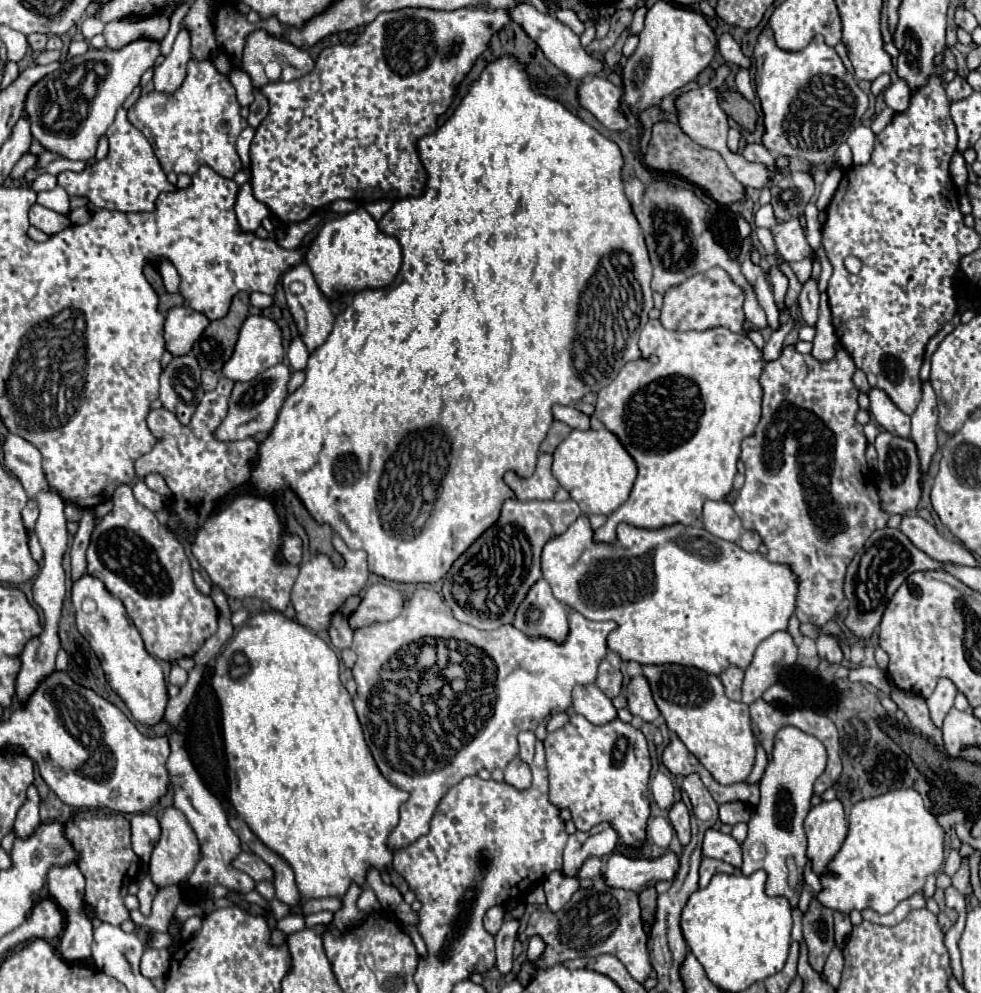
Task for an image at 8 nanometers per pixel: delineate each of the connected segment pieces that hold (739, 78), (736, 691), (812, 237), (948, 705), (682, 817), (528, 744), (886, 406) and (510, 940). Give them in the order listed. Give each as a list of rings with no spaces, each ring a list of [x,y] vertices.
[[[740,68],[735,76],[736,90],[749,101],[756,97],[755,90],[751,84],[750,72],[746,68]]]
[[[728,667],[722,675],[720,675],[726,695],[732,701],[740,701],[740,687],[742,687],[742,679],[744,679],[744,671],[740,667]]]
[[[814,201],[808,203],[804,215],[806,215],[806,237],[808,237],[812,251],[816,253],[820,247],[820,239],[822,239],[822,225],[818,223],[818,207]]]
[[[940,679],[936,691],[926,699],[926,701],[928,701],[928,709],[930,709],[932,723],[934,723],[936,727],[942,727],[944,717],[946,717],[948,711],[952,709],[954,697],[956,697],[956,687],[954,687],[954,683],[948,681],[948,679]]]
[[[682,801],[672,805],[670,823],[676,829],[676,835],[678,835],[680,843],[688,845],[688,841],[690,841],[690,813],[688,813],[688,809],[686,809],[686,805]]]
[[[522,731],[522,733],[518,735],[518,745],[520,745],[518,757],[520,757],[524,763],[532,763],[532,757],[534,757],[534,743],[536,743],[534,733]]]
[[[870,389],[868,391],[870,397],[870,413],[872,417],[890,433],[894,435],[910,435],[910,417],[904,415],[894,403],[892,399],[880,391],[880,389]]]
[[[506,919],[496,935],[496,969],[502,975],[506,975],[512,969],[512,951],[518,927],[520,927],[518,919]]]

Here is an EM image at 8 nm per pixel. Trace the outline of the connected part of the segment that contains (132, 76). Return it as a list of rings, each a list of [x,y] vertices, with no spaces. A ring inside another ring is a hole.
[[[140,37],[118,51],[90,47],[84,55],[62,63],[32,87],[26,99],[26,115],[32,121],[32,135],[46,149],[72,161],[90,161],[96,153],[98,137],[110,127],[116,109],[140,83],[142,73],[154,65],[160,43]]]

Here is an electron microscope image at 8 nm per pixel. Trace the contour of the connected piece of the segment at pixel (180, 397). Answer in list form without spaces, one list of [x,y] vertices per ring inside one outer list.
[[[192,355],[174,357],[160,375],[162,407],[174,413],[182,425],[188,425],[202,397],[204,389],[196,359]]]

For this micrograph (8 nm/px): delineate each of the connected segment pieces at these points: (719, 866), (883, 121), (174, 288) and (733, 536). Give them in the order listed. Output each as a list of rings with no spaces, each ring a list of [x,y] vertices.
[[[704,857],[704,859],[702,859],[702,865],[700,865],[700,887],[706,887],[706,885],[710,883],[710,879],[712,879],[716,873],[734,875],[736,869],[734,869],[730,863],[724,863],[724,861],[716,861],[716,859]]]
[[[886,107],[882,113],[878,113],[878,115],[874,117],[874,121],[872,121],[872,131],[874,131],[874,133],[880,133],[880,131],[892,121],[894,113],[896,113],[896,111],[892,111],[892,109],[888,109],[888,107]]]
[[[166,259],[160,261],[160,275],[162,275],[162,281],[164,281],[164,287],[168,293],[178,293],[178,287],[180,287],[180,275],[178,271],[174,269],[174,265]]]
[[[706,501],[702,523],[708,533],[732,543],[736,543],[744,531],[740,517],[734,513],[728,501]]]

